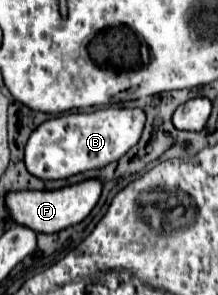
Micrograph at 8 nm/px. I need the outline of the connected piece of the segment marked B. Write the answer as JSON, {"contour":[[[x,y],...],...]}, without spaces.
{"contour":[[[102,107],[90,113],[66,113],[38,125],[26,143],[26,167],[40,179],[64,179],[118,161],[140,141],[146,123],[142,109]]]}

